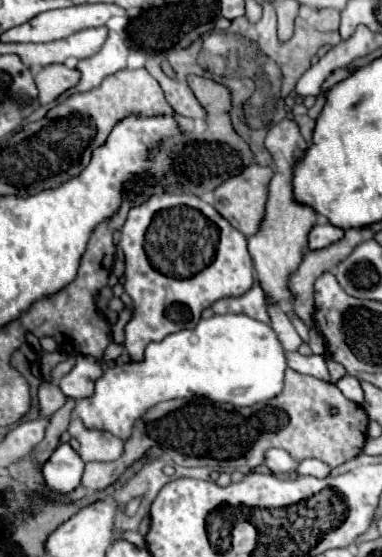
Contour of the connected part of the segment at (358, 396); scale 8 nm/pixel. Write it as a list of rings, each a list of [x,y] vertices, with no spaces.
[[[345,375],[345,377],[341,377],[339,381],[337,381],[337,387],[341,389],[341,393],[347,397],[347,399],[351,399],[351,401],[355,401],[355,403],[363,403],[363,389],[361,389],[361,383],[359,383],[359,379],[355,379],[355,377],[351,377],[351,375]]]

